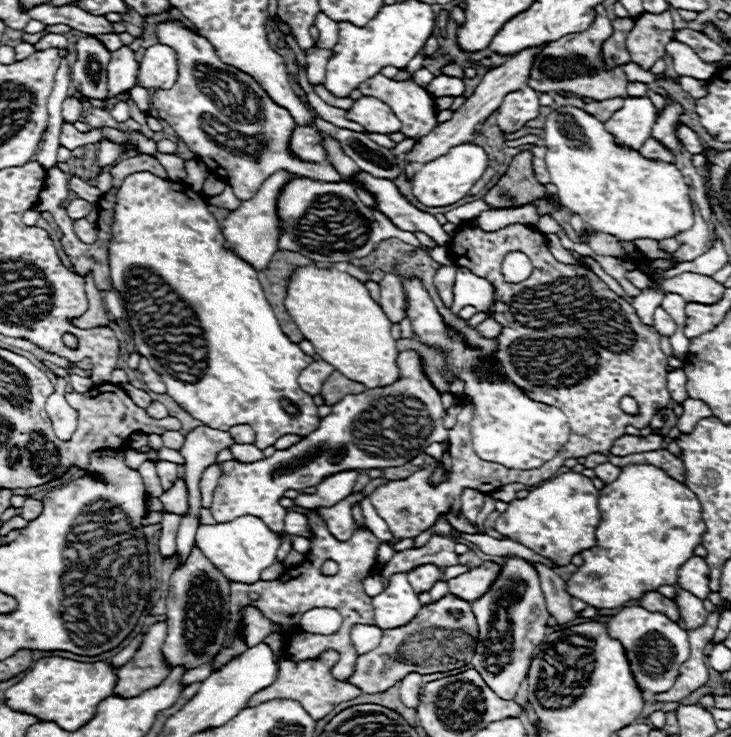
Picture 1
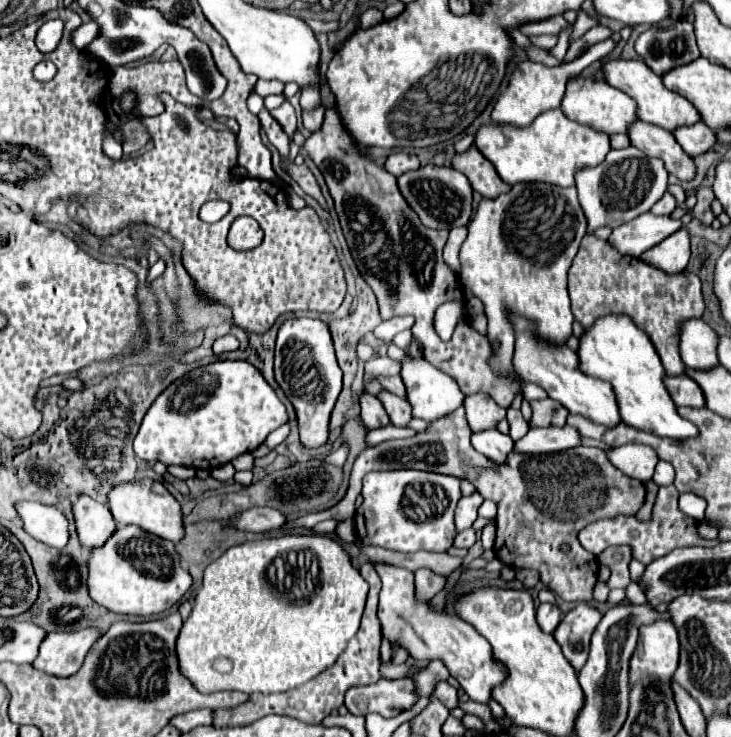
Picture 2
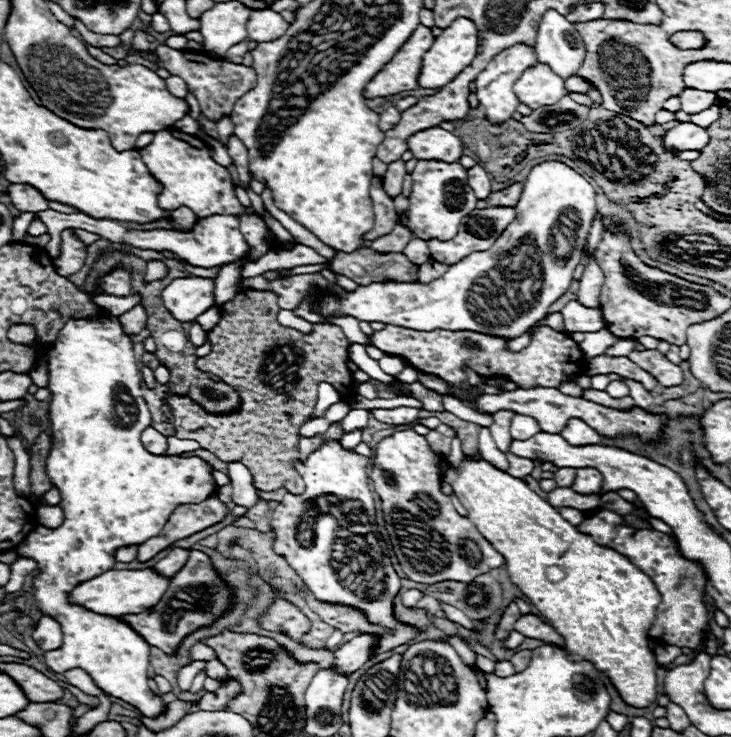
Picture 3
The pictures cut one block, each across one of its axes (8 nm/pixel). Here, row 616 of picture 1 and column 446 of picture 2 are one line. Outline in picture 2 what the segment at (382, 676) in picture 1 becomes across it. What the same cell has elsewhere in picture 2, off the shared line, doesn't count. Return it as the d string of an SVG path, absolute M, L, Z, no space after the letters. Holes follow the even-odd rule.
M456 408L450 416L434 420L426 430L412 438L386 440L378 446L360 452L352 466L350 486L346 496L332 508L300 516L298 520L282 526L284 534L292 528L312 528L322 520L344 520L354 516L354 502L362 488L362 478L372 470L428 470L464 478L472 482L484 498L496 502L498 516L498 544L496 556L512 568L534 568L540 572L542 584L554 590L566 602L590 602L592 590L598 580L598 562L560 562L560 546L568 544L570 554L582 556L584 548L578 542L578 532L594 520L610 518L616 514L636 514L644 504L644 484L618 472L608 456L598 448L570 448L554 454L520 454L510 452L506 464L492 464L470 444L470 426L464 408Z

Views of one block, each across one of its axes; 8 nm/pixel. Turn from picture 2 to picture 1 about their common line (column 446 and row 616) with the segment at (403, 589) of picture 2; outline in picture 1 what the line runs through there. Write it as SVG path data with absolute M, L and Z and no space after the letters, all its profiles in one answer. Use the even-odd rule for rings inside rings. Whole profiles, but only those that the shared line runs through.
M630 606L620 610L608 620L608 634L620 640L626 646L626 654L636 672L636 682L644 692L664 692L672 686L678 676L680 664L684 664L690 656L688 632L672 622L662 612L648 612L642 606Z

